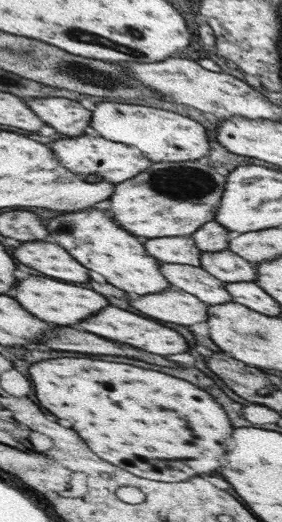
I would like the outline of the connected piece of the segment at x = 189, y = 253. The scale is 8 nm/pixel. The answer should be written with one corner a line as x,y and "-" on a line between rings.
157,237
147,239
145,243
147,251
151,251
155,259
163,259
163,263
199,265
199,249
191,237

